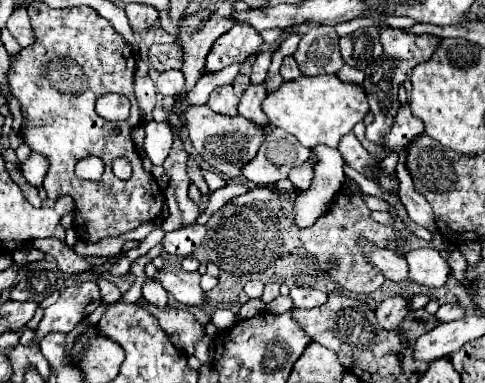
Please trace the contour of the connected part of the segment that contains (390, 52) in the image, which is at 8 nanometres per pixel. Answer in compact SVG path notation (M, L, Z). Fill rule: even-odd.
M382 28L380 42L384 46L384 54L380 56L380 60L376 60L372 66L366 68L366 78L364 78L364 90L366 90L368 102L374 114L374 122L366 126L366 138L378 146L382 146L382 138L390 132L394 118L398 114L398 108L400 108L398 86L404 84L404 80L408 78L408 72L412 72L414 66L432 58L432 52L436 52L436 46L440 46L440 38L430 36L430 34L414 36L400 28Z

